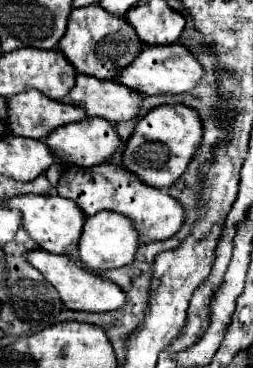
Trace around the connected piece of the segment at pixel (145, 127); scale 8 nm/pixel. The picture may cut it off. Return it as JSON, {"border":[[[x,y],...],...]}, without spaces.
{"border":[[[160,105],[138,121],[126,149],[124,167],[152,187],[170,187],[188,167],[202,141],[200,113],[188,105]]]}

